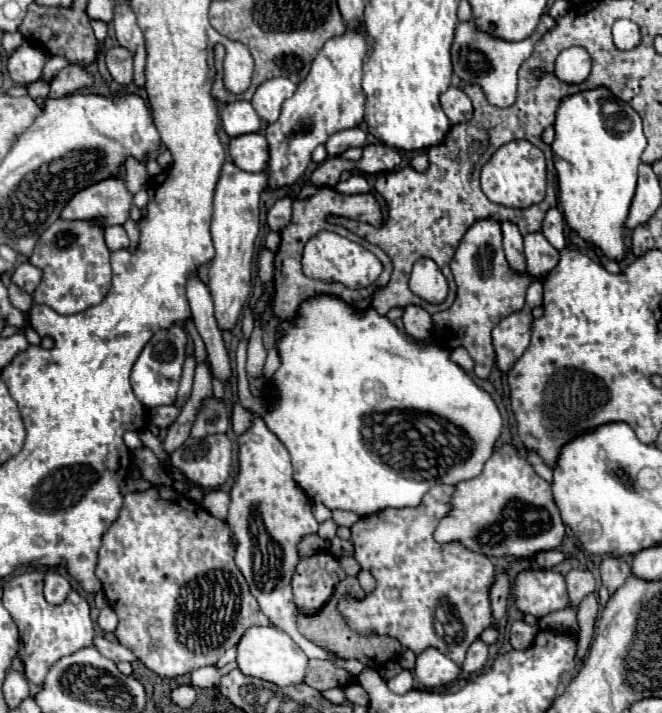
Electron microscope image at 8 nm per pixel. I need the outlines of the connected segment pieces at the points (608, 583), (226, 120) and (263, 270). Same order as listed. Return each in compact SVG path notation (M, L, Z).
M609 555L601 561L601 579L603 585L609 589L609 593L615 593L615 589L619 589L629 575L631 575L631 565L623 557Z
M249 101L229 103L221 111L221 121L229 137L237 137L243 133L255 133L261 127L261 119Z
M263 249L261 257L259 257L259 277L261 277L261 281L273 279L273 253L269 249Z

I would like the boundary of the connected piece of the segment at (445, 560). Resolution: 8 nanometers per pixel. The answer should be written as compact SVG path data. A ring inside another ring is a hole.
M439 483L429 489L415 509L383 509L369 517L363 517L351 527L351 541L355 545L355 559L361 569L369 569L377 581L373 593L363 599L355 599L353 595L343 595L337 603L337 611L349 625L349 629L357 633L381 633L399 639L403 647L421 653L427 647L435 647L447 657L451 657L459 667L465 661L465 653L469 645L479 639L479 635L493 623L491 605L489 605L489 585L495 577L493 563L471 549L467 549L459 541L437 543L433 539L433 531L439 521L451 511L451 497L455 493L455 485Z

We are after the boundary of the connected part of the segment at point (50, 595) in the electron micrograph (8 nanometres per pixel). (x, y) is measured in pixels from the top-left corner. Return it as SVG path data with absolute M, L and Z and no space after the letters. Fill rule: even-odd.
M57 571L45 573L45 599L49 603L53 603L53 605L63 603L69 591L71 591L71 585L61 573L57 573Z

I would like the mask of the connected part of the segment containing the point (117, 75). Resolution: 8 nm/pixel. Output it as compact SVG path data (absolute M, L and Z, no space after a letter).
M121 45L109 49L107 53L107 69L115 83L127 87L133 79L133 53L123 49Z

